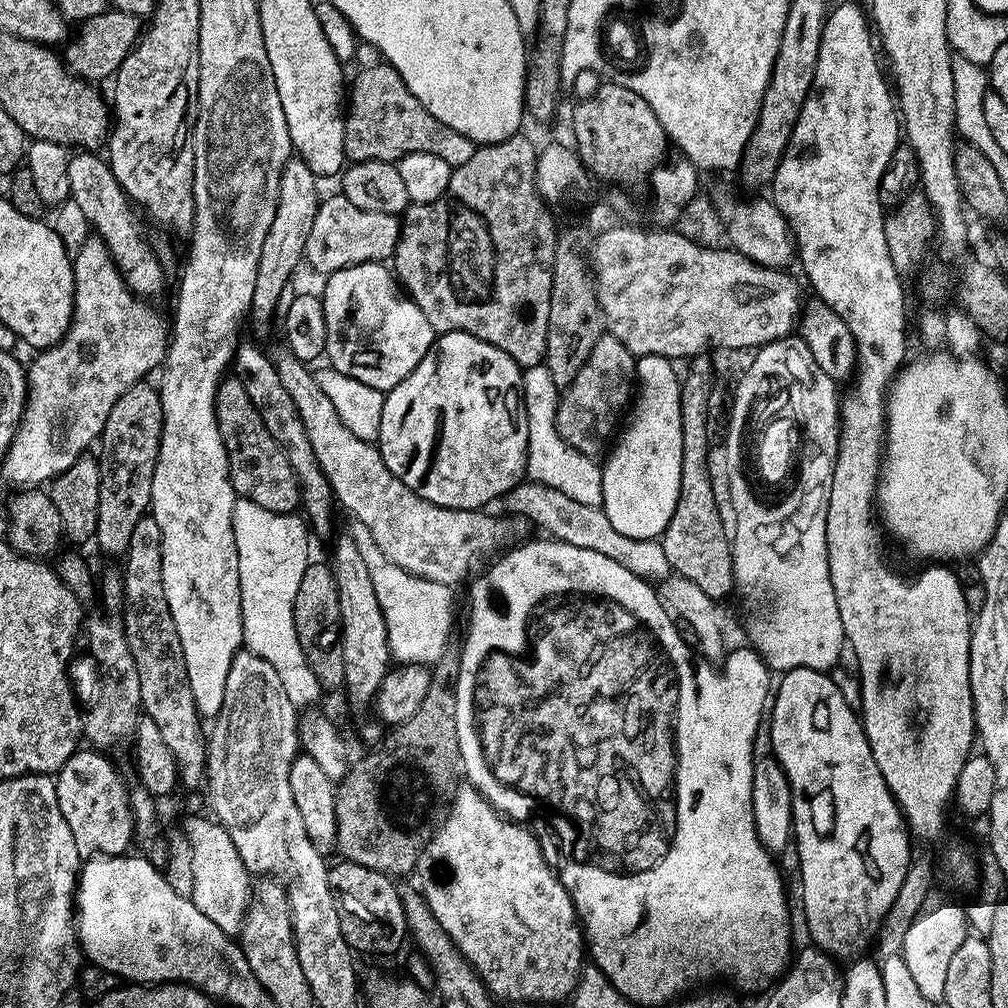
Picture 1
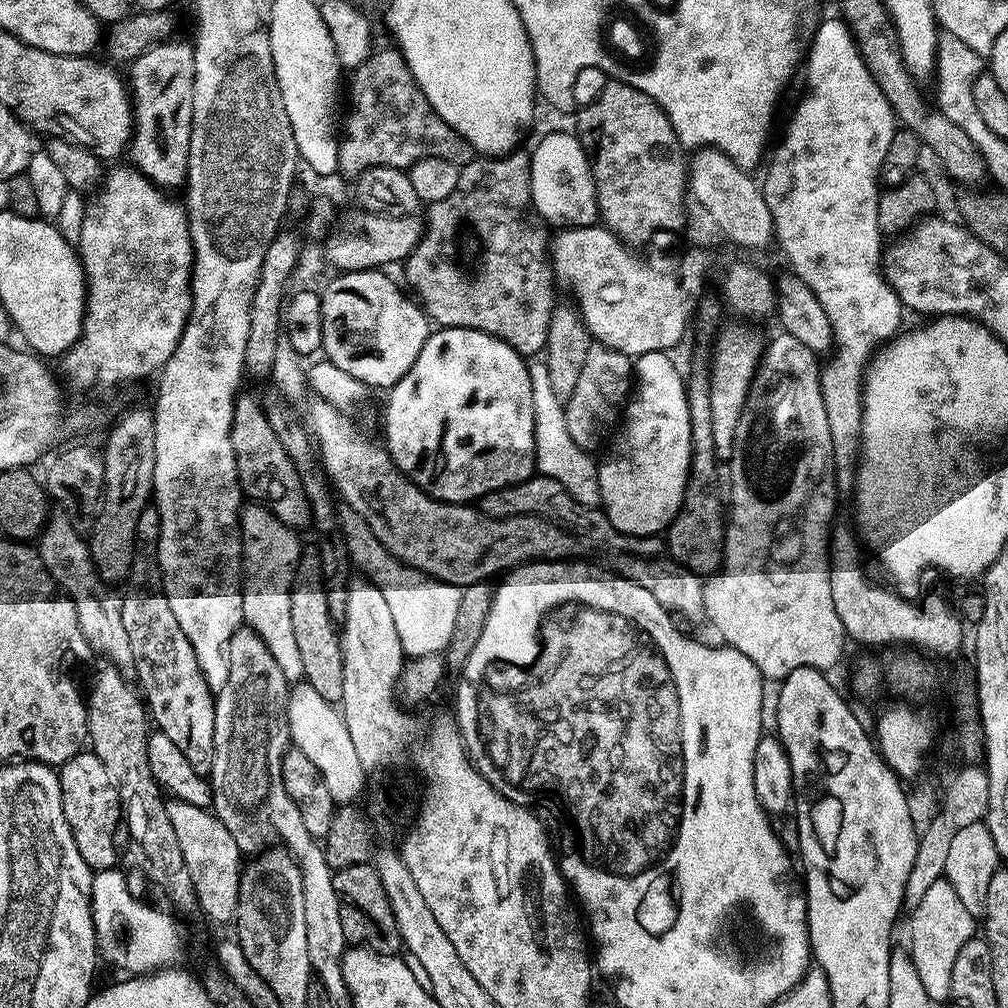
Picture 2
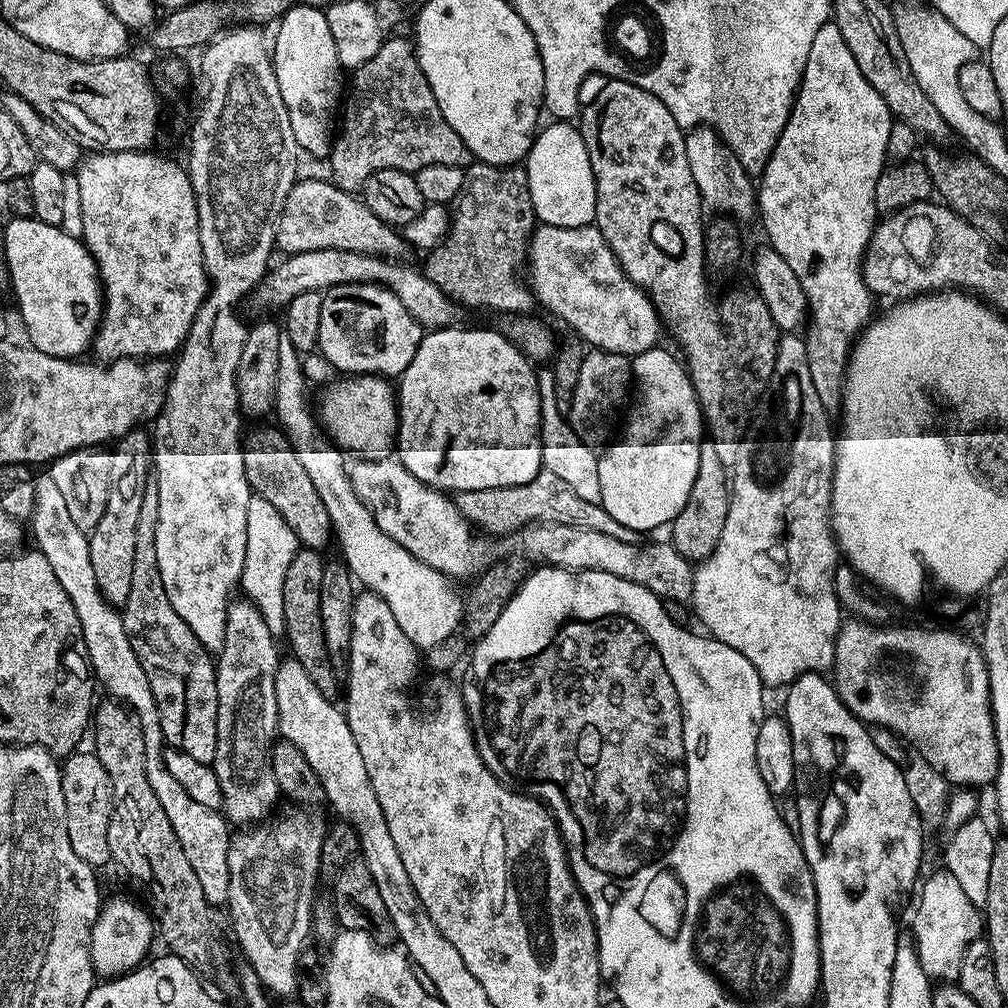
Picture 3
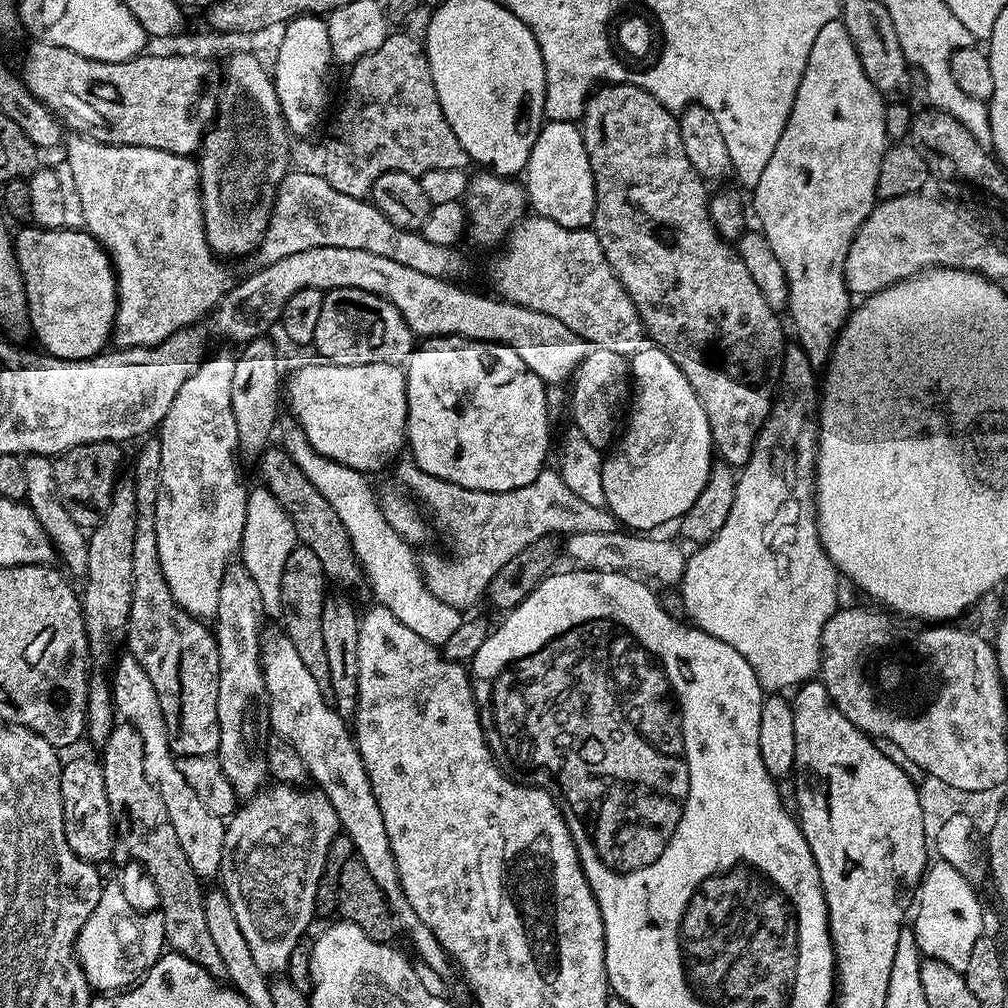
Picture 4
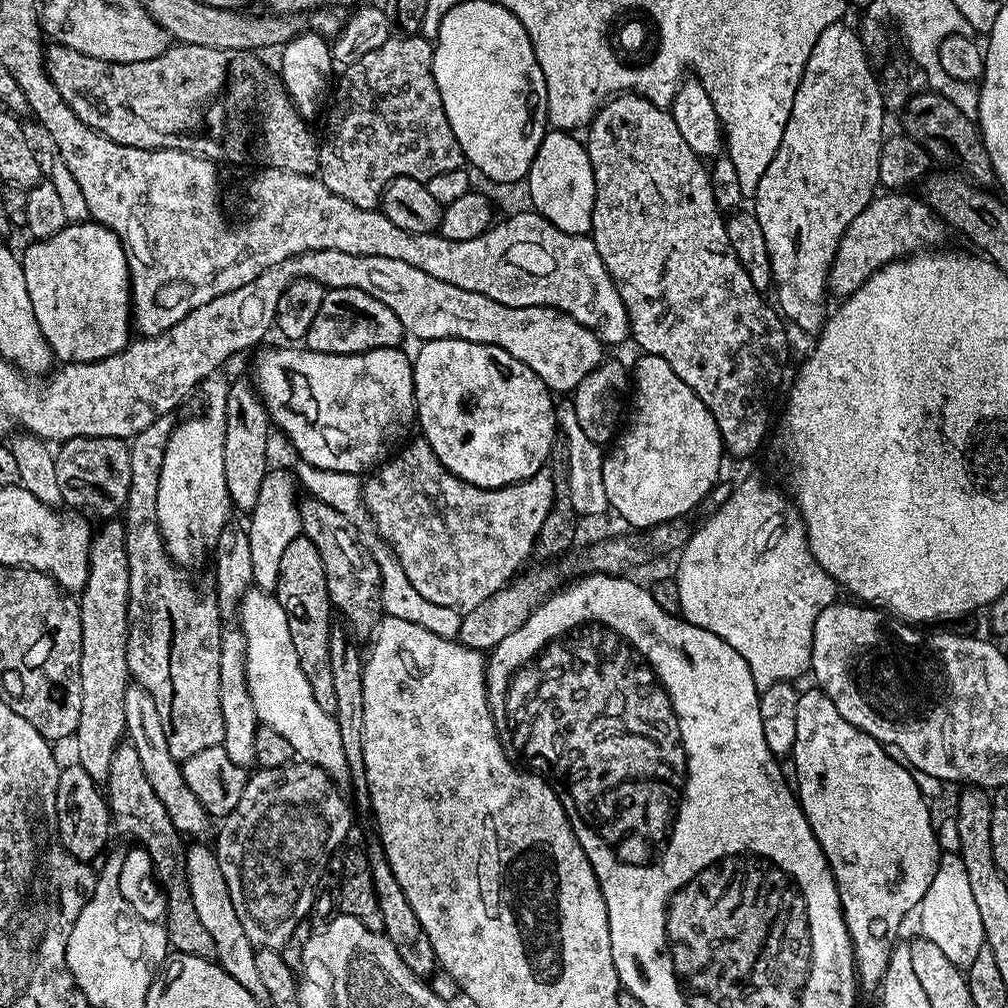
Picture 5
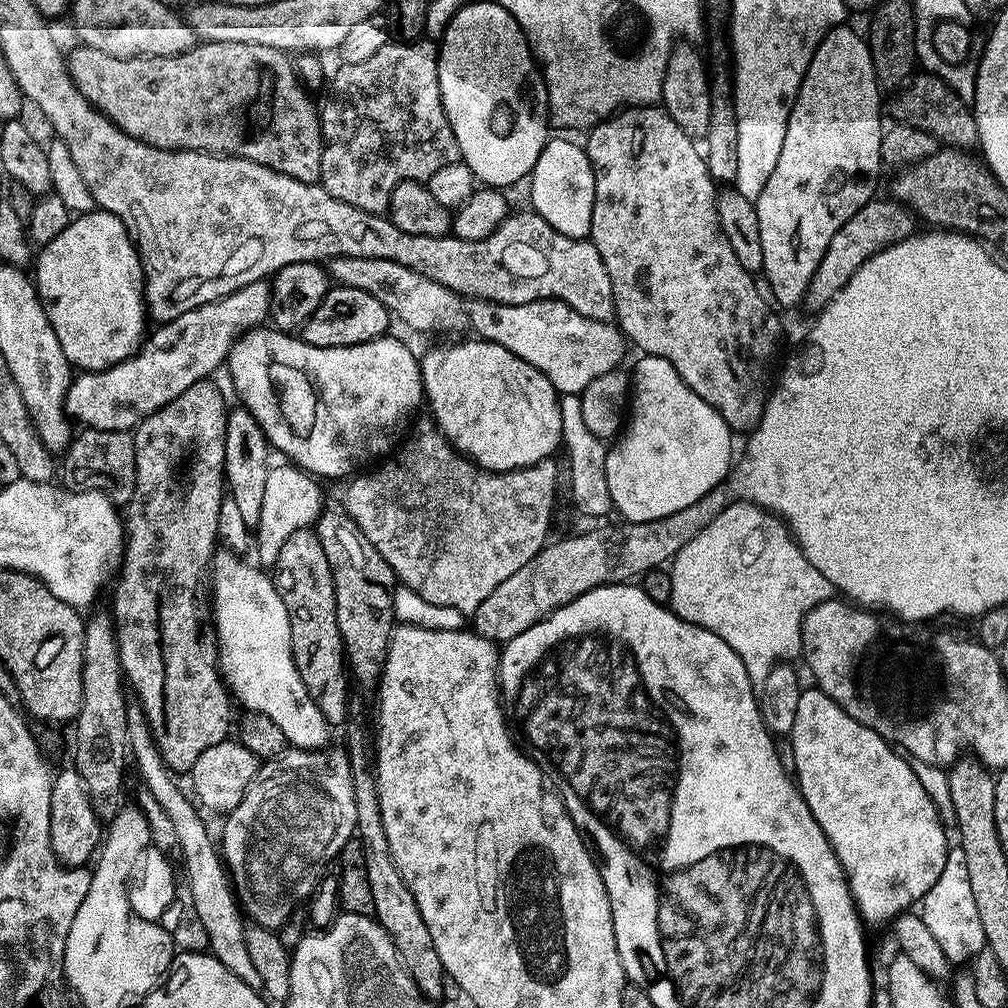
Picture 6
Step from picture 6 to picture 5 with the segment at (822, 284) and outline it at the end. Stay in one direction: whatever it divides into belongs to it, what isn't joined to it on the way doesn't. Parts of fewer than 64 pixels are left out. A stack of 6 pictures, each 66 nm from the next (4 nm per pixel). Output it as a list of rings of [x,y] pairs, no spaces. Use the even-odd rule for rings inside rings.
[[[888,190],[873,196],[872,201],[846,226],[836,257],[828,271],[827,291],[847,298],[858,291],[876,272],[909,254],[936,246],[946,233],[945,225],[919,195],[907,196],[904,190]],[[883,194],[885,196],[883,196]],[[928,244],[928,245],[927,245]]]

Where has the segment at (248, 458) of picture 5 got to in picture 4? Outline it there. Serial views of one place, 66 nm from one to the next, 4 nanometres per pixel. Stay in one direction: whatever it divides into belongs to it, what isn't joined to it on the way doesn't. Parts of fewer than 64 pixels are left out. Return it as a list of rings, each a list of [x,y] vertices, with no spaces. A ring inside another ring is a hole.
[[[267,335],[259,336],[258,338],[254,338],[253,340],[247,341],[247,343],[245,343],[243,347],[241,347],[244,349],[242,349],[241,352],[238,352],[238,355],[236,356],[236,365],[234,366],[234,370],[232,371],[232,377],[230,378],[230,410],[234,412],[234,422],[236,423],[236,447],[237,449],[239,449],[241,453],[243,453],[243,455],[245,452],[246,455],[253,456],[253,458],[259,457],[261,453],[263,453],[265,449],[269,447],[268,439],[270,439],[271,436],[273,439],[274,428],[272,432],[272,423],[274,423],[276,420],[276,406],[278,404],[278,396],[276,394],[276,390],[278,388],[279,382],[280,385],[282,382],[282,376],[280,380],[280,372],[276,366],[276,360],[275,360],[276,344],[274,341],[268,339],[272,339],[272,338],[269,338]]]

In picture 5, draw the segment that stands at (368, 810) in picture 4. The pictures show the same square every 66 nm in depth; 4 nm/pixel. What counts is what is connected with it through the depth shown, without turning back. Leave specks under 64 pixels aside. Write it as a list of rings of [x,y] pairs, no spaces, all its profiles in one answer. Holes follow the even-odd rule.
[[[284,642],[284,648],[254,648],[247,654],[247,686],[254,702],[256,719],[274,727],[290,742],[303,763],[319,766],[338,784],[349,779],[348,763],[335,717],[322,709],[311,693],[310,682],[298,662],[297,652]]]

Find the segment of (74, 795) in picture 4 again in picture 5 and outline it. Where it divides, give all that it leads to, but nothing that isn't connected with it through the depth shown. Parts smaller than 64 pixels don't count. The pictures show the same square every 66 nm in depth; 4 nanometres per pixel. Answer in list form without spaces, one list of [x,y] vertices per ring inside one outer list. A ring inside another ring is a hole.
[[[79,762],[65,763],[60,769],[60,777],[58,778],[58,794],[56,795],[56,813],[58,814],[58,834],[62,846],[76,860],[85,862],[95,861],[95,856],[105,851],[104,843],[108,840],[108,822],[110,826],[110,809],[105,793],[102,791],[101,785],[94,778],[90,778],[90,774],[86,774],[86,770],[82,770]]]

